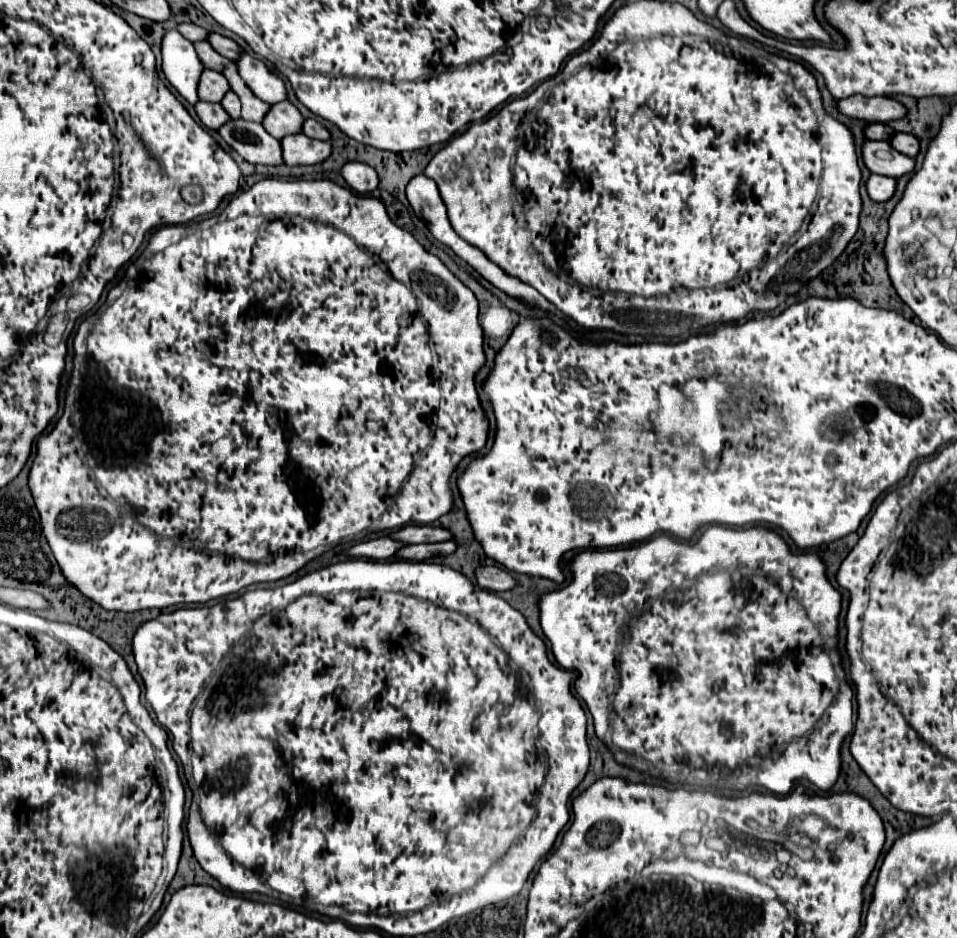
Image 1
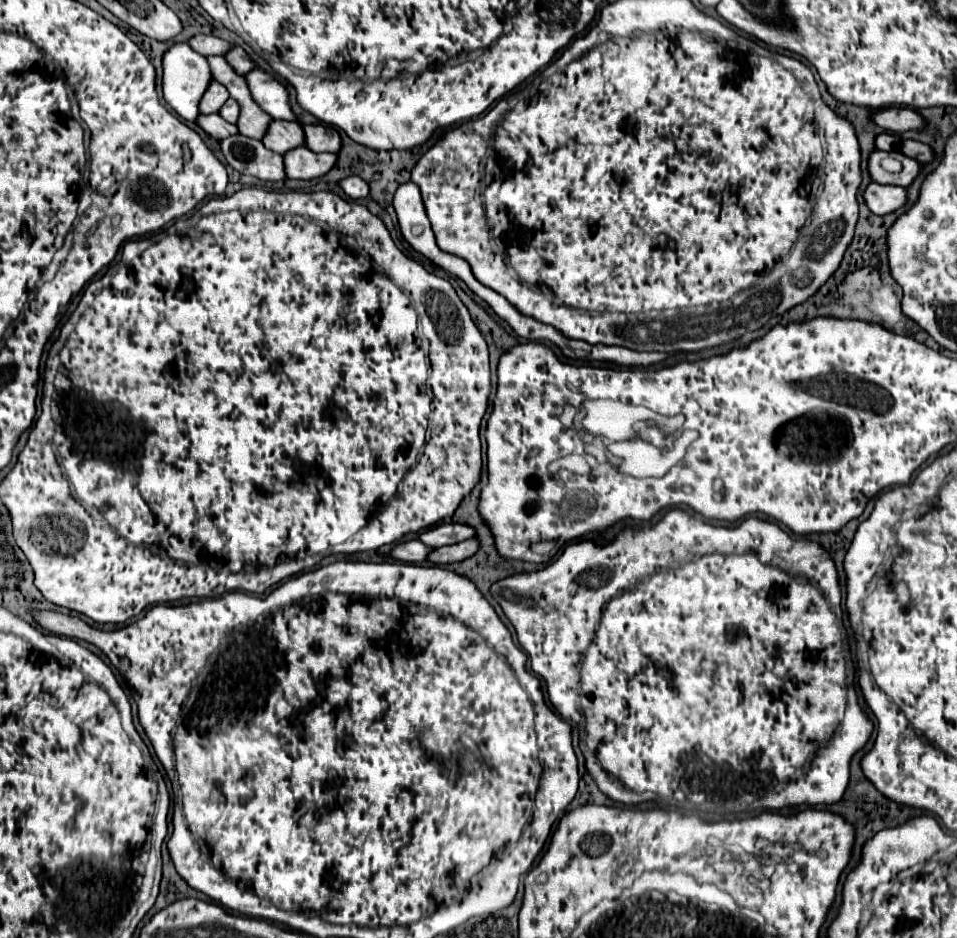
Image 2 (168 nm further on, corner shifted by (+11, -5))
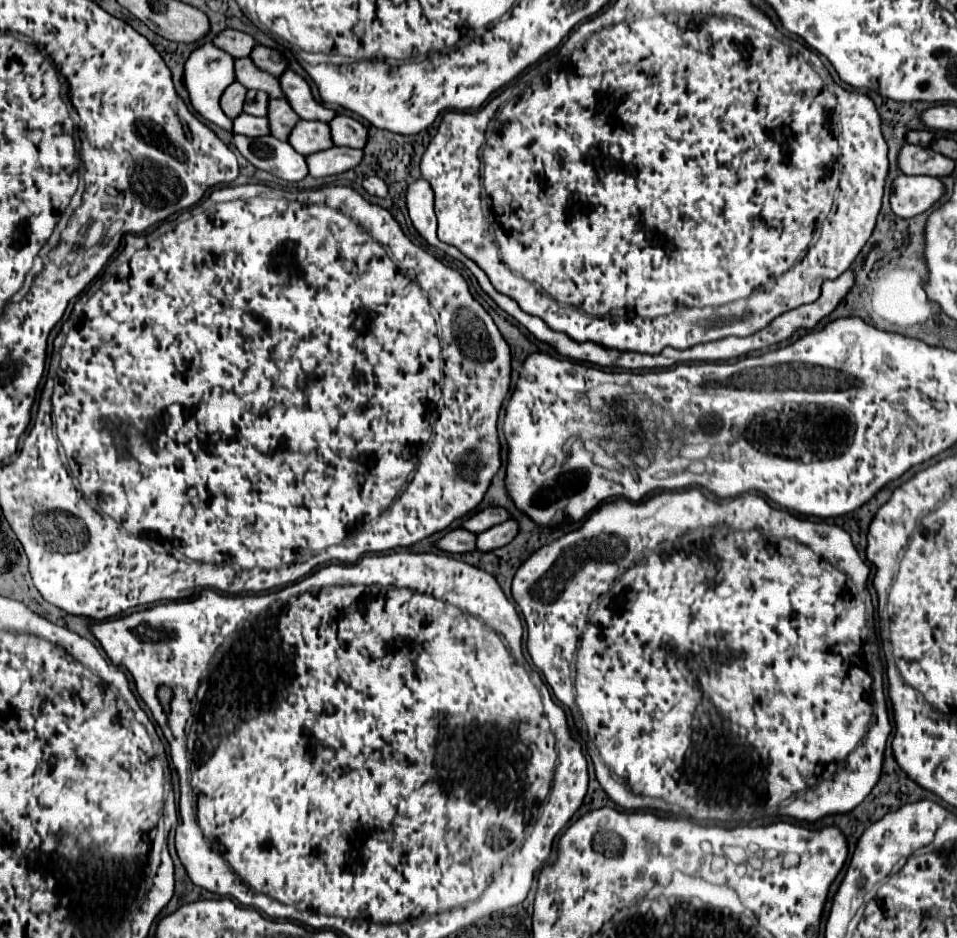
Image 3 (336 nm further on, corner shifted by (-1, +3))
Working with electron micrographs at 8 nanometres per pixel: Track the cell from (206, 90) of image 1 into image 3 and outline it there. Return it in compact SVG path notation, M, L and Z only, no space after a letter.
M233 83L225 89L223 97L221 97L221 109L227 117L235 119L237 115L243 113L243 103L245 103L245 95L247 95L247 89L241 85L241 83Z

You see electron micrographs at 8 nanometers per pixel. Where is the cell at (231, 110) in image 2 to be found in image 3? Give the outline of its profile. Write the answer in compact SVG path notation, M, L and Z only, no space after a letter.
M251 89L247 93L245 99L245 113L249 115L267 115L267 107L269 107L269 95L265 95L265 91L255 91Z

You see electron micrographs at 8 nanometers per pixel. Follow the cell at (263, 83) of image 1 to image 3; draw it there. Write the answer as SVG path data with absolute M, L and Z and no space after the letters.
M291 69L281 75L281 87L283 87L285 97L291 103L293 111L301 119L329 123L337 115L333 109L327 109L325 105L321 105L319 101L315 101L313 95L311 95L311 87L307 85L307 81L301 75L293 73Z

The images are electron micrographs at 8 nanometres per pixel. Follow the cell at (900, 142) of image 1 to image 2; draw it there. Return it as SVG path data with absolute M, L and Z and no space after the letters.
M903 141L901 143L901 153L919 161L919 163L927 163L933 159L933 151L929 145L919 143L919 141Z

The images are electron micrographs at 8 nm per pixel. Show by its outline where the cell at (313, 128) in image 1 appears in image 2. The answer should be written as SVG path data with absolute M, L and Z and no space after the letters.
M305 125L305 147L309 147L315 153L337 153L341 147L341 137L335 127L331 125Z

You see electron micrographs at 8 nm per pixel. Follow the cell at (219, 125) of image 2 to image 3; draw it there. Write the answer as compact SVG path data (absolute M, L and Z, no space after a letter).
M243 113L237 119L233 119L233 133L241 133L241 135L247 135L247 137L269 135L269 119Z

